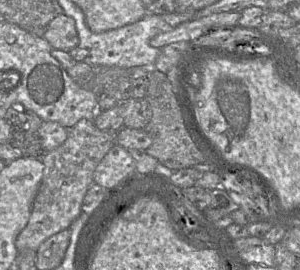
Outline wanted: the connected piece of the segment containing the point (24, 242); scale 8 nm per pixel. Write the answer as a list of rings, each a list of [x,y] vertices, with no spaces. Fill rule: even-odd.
[[[81,119],[68,129],[68,137],[60,146],[44,154],[41,158],[44,164],[43,177],[33,202],[31,215],[26,227],[16,240],[19,253],[29,250],[37,251],[46,239],[68,229],[80,215],[84,196],[94,183],[94,170],[115,145],[115,136],[116,134],[99,130],[93,120]]]

